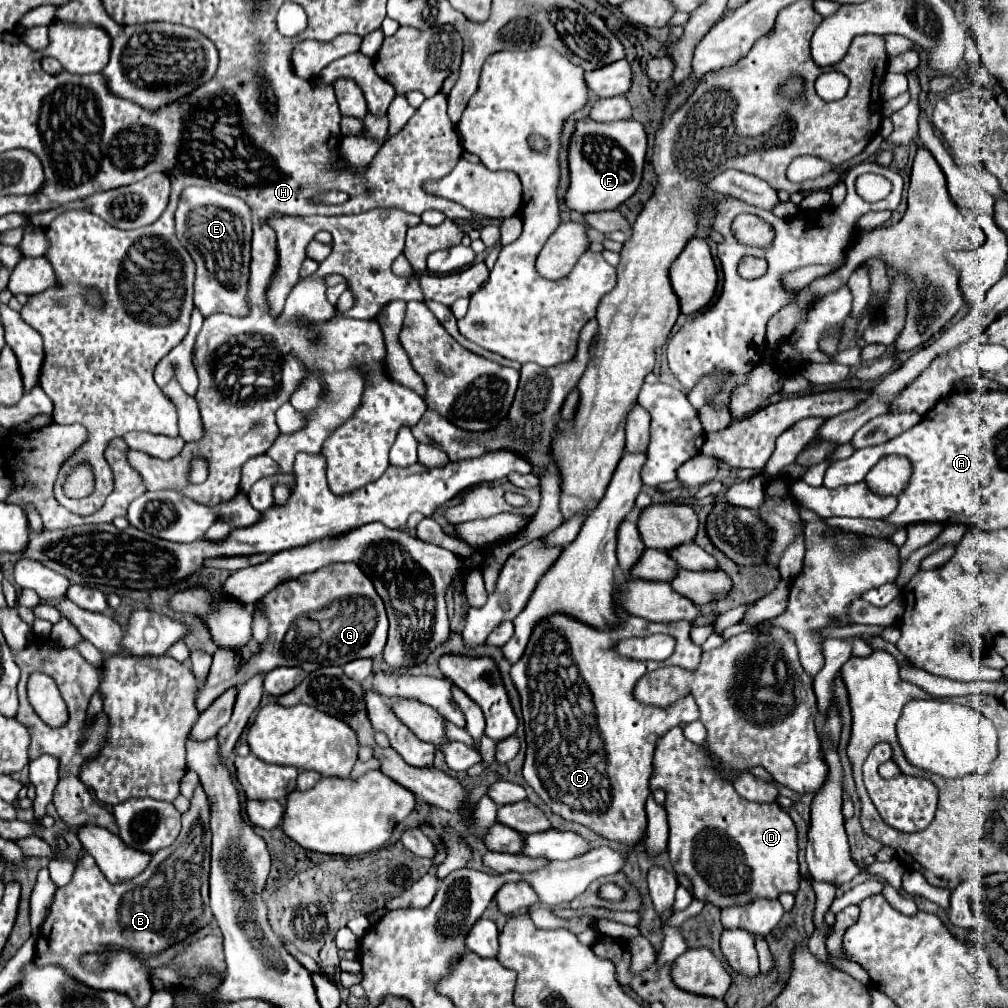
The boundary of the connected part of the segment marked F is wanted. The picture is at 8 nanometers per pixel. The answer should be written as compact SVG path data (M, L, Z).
M578 119L568 145L570 183L564 203L578 213L610 211L624 203L640 185L646 155L644 127L634 119L598 123L592 119Z

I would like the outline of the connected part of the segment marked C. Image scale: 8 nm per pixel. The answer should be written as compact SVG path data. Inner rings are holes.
M616 609L622 625L612 631L596 631L588 625L574 621L572 617L558 615L546 619L536 627L532 639L520 659L512 665L510 679L520 695L524 733L526 733L526 759L522 775L526 783L540 795L540 799L560 817L576 821L594 833L624 843L628 847L638 845L644 839L646 831L646 799L650 797L650 779L654 775L654 749L656 741L673 727L682 727L686 723L698 721L700 711L692 697L676 701L672 707L658 709L636 703L632 689L636 681L652 669L658 669L660 663L638 663L624 659L612 651L614 643L624 637L644 637L652 633L666 633L676 639L676 649L670 659L662 665L680 665L684 669L696 669L700 663L702 649L690 639L690 623L672 621L672 623L652 623L640 617L630 617L624 611Z

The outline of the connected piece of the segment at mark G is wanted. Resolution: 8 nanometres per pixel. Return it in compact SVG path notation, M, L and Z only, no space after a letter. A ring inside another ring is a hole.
M338 563L336 567L326 567L308 575L302 575L300 579L290 579L274 587L268 595L264 595L264 609L270 619L270 637L268 643L258 651L258 655L246 663L238 655L232 655L232 651L216 651L214 663L210 667L210 673L204 683L198 685L196 693L196 709L202 713L218 695L222 695L228 687L244 683L248 677L254 677L256 673L272 671L274 667L302 667L304 671L316 671L316 667L328 667L328 665L346 665L360 657L376 657L382 653L386 645L386 633L388 633L388 619L382 599L378 597L372 581L356 567L354 563Z

